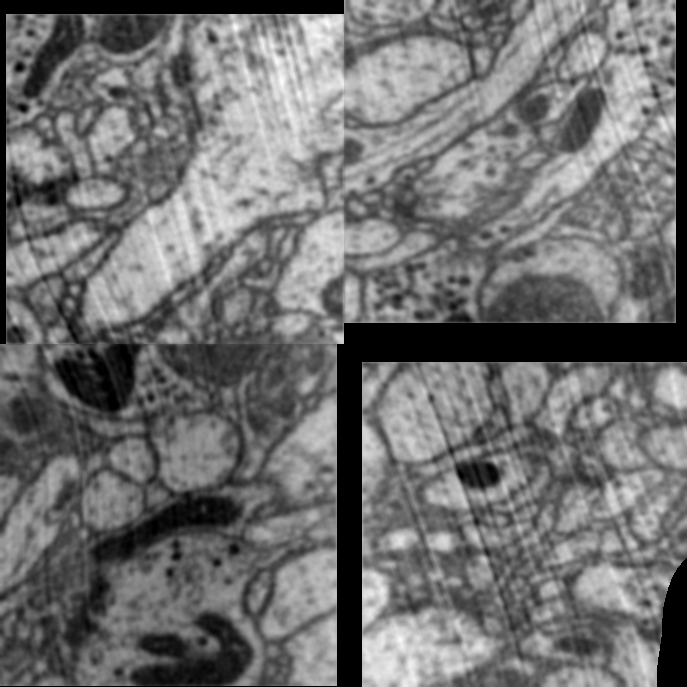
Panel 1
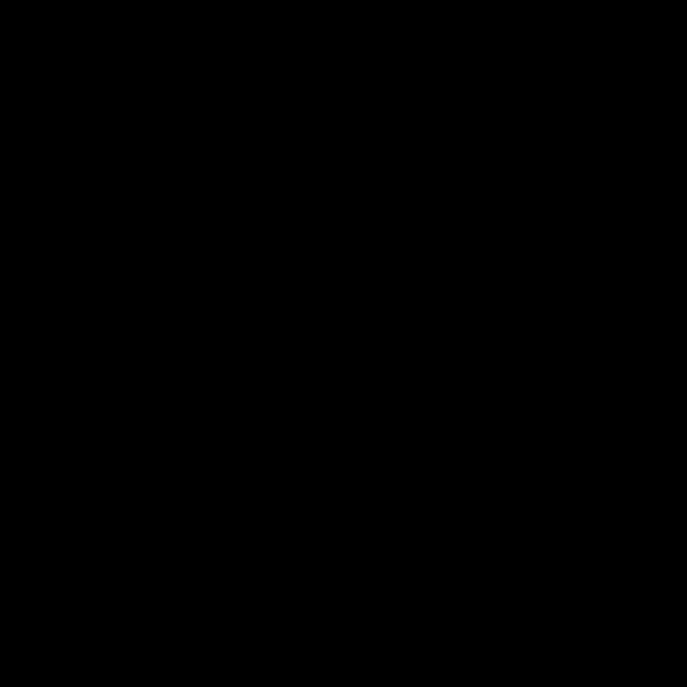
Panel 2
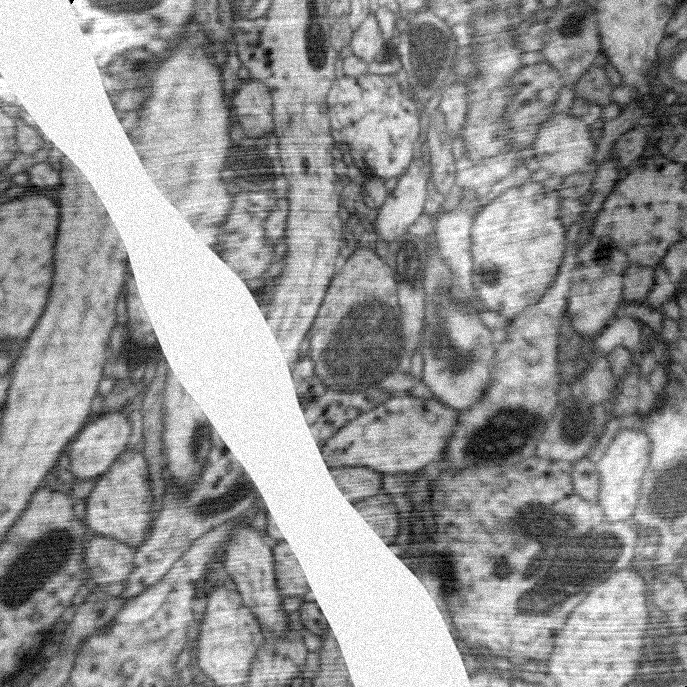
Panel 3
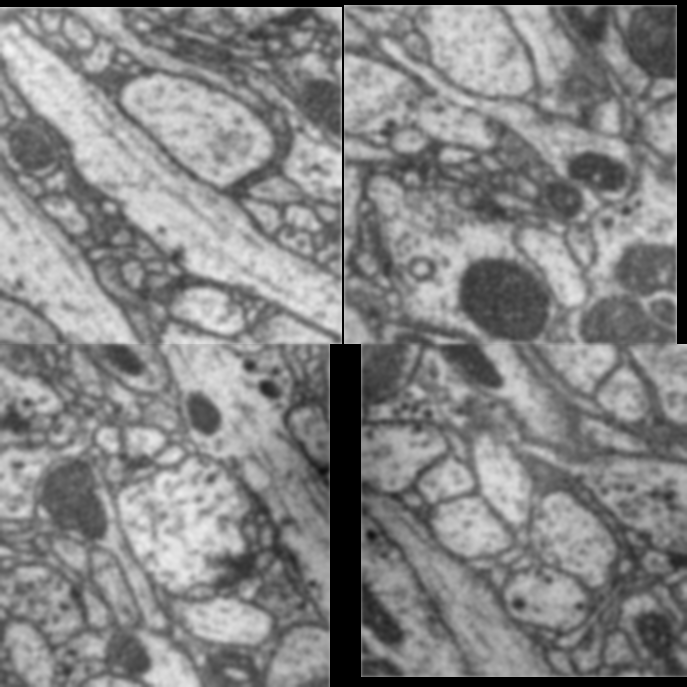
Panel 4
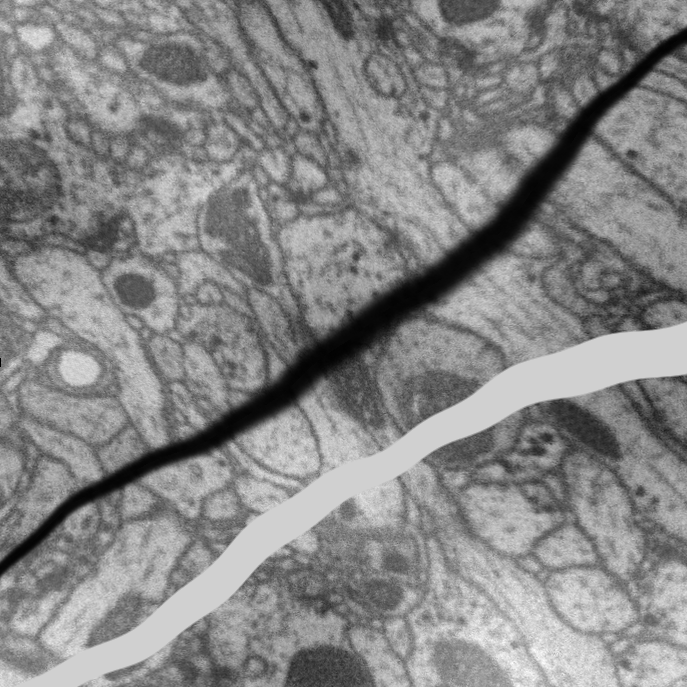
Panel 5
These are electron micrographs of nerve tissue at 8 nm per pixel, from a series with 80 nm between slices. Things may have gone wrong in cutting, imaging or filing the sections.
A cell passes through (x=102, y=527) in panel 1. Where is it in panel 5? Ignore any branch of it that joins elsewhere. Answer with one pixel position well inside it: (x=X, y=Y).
(x=589, y=599)

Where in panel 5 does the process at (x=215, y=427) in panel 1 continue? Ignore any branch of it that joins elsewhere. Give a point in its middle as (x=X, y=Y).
(x=505, y=518)

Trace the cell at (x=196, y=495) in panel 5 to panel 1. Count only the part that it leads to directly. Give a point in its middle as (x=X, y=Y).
(x=575, y=472)

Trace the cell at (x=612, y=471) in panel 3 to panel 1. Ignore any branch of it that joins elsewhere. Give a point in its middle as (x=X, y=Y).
(x=308, y=585)

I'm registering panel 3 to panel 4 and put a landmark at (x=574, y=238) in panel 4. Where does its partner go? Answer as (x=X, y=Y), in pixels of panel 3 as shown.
(x=582, y=475)

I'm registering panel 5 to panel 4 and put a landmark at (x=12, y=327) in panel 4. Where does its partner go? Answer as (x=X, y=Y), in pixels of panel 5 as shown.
(x=442, y=350)

